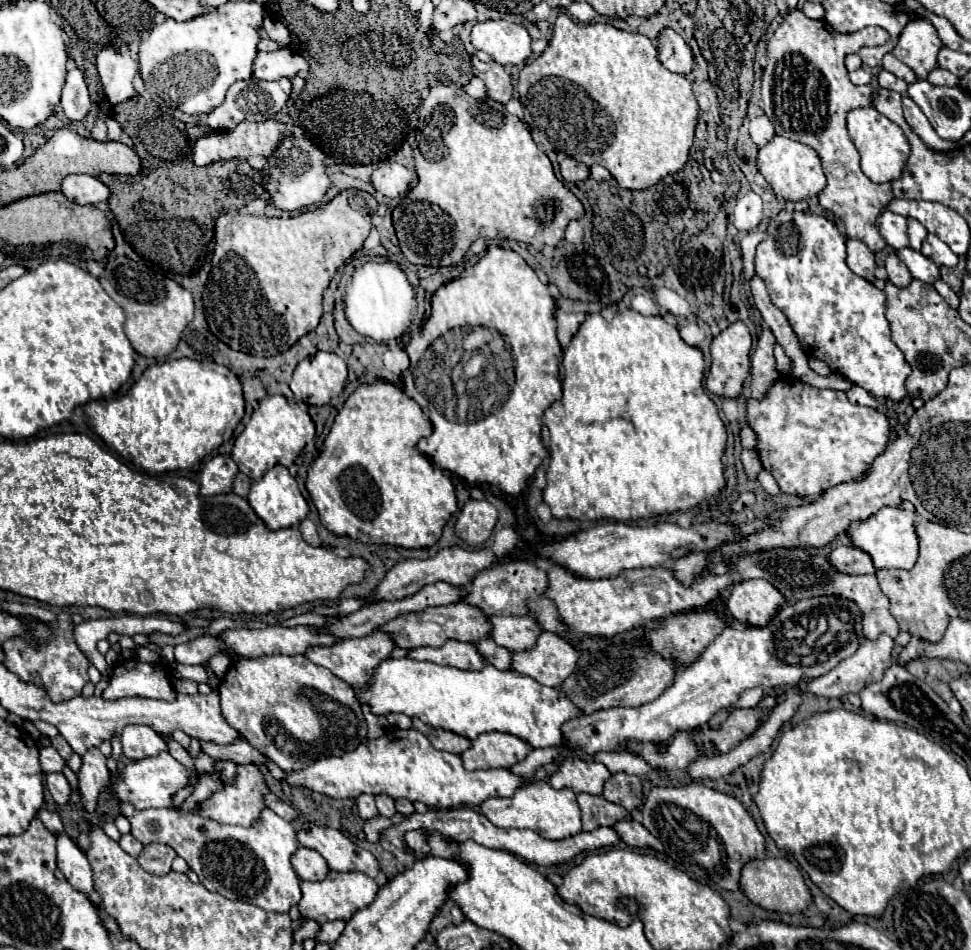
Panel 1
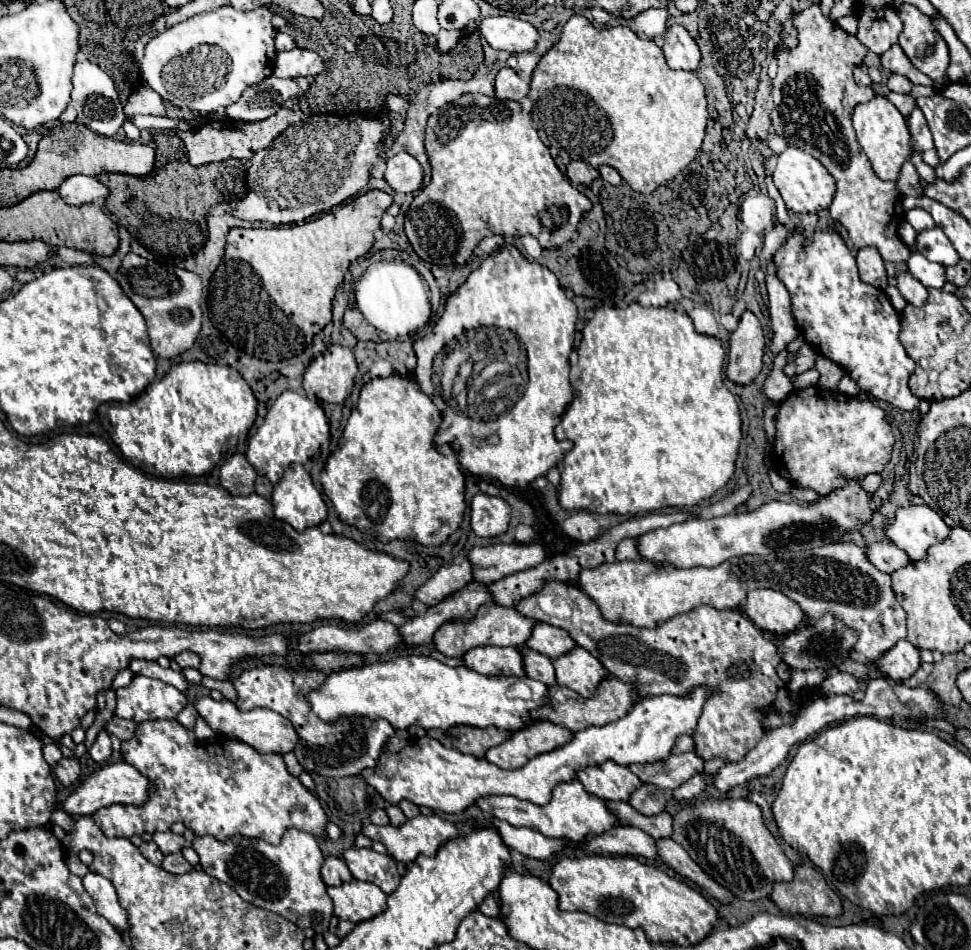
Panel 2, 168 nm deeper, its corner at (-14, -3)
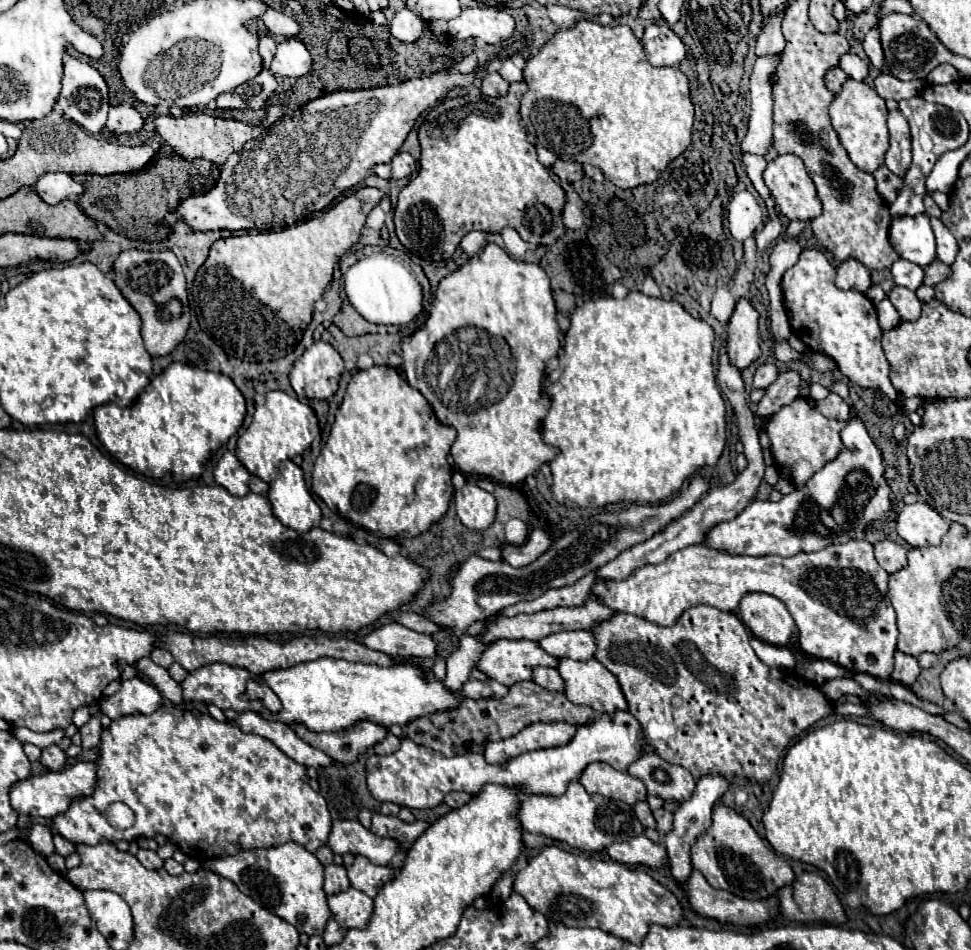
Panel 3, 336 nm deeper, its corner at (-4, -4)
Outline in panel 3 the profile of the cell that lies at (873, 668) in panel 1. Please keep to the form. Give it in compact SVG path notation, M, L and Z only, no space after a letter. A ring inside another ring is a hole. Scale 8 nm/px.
M896 652L896 664L894 664L894 672L892 672L892 682L904 684L904 686L912 686L920 674L920 666L918 660L914 656Z

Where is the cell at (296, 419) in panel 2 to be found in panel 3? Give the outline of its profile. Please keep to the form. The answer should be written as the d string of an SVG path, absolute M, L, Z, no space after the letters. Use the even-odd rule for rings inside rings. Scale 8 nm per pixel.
M280 390L268 392L266 404L256 408L252 424L238 438L236 456L248 468L248 472L252 476L258 476L270 484L278 474L278 464L302 454L306 448L310 448L310 444L318 432L320 430L318 430L316 414L308 404L302 404L298 398L292 398Z

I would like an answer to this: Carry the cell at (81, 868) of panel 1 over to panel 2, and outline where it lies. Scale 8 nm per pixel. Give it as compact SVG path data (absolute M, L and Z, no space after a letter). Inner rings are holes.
M86 873L82 877L84 889L88 891L88 895L94 899L94 905L98 909L100 915L104 915L116 929L128 929L128 919L126 919L126 911L120 907L114 885L98 875L98 873Z

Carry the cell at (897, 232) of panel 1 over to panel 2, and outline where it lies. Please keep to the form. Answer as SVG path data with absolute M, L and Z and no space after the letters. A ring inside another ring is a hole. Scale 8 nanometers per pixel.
M902 221L900 229L898 229L898 237L906 243L906 247L910 247L910 251L916 249L916 239L914 239L914 235L918 235L918 233L914 231L914 227L910 227L910 223Z

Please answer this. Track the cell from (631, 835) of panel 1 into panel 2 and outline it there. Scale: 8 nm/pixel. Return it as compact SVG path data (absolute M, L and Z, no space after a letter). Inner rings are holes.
M670 837L666 839L658 839L656 841L656 849L658 849L658 857L670 865L676 873L680 873L682 877L688 877L690 881L694 881L696 885L704 887L706 893L718 901L728 901L730 899L730 891L726 891L724 887L720 887L710 875L706 875L692 859L690 855L684 851L682 845L674 843Z

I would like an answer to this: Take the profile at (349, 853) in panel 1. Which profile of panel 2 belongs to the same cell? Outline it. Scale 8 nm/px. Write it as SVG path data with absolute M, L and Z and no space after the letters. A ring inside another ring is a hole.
M344 849L342 859L346 861L354 879L376 883L384 893L392 893L400 885L400 873L396 861L390 855L376 853L374 849Z

